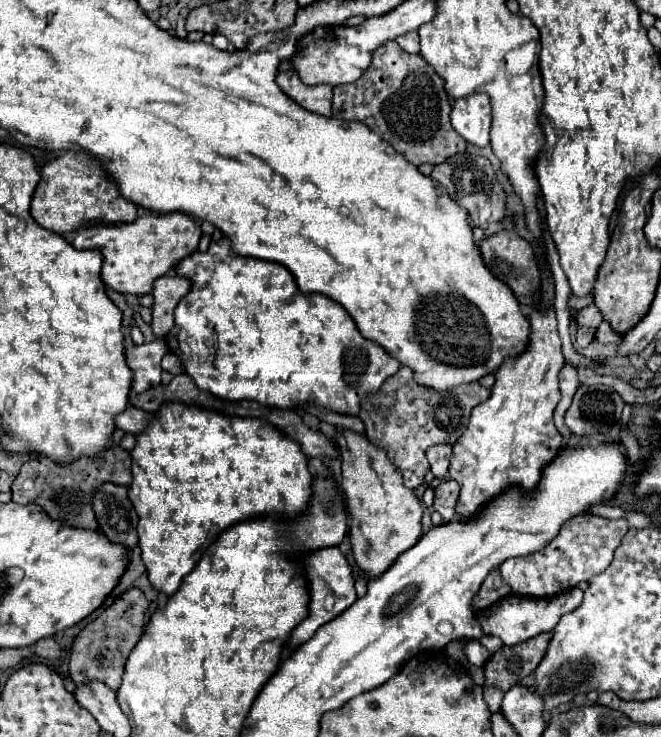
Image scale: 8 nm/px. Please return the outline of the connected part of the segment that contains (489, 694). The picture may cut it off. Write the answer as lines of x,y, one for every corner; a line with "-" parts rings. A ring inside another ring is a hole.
485,688
485,702
489,706
491,712
497,712
499,706
501,706
501,700
503,700
503,692
499,688

